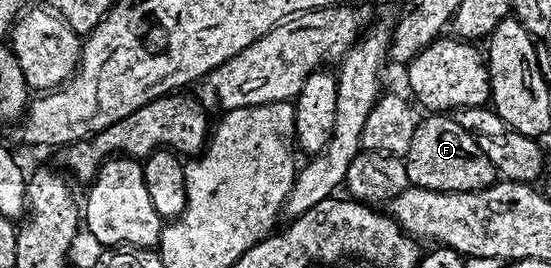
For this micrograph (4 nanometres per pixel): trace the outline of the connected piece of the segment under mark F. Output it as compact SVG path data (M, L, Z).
M432 112L417 125L412 143L404 158L408 181L417 190L437 190L442 194L458 194L484 190L497 181L494 164L486 160L486 152L478 148L469 130L463 130L455 117L444 112Z

